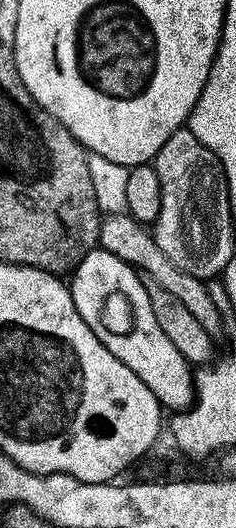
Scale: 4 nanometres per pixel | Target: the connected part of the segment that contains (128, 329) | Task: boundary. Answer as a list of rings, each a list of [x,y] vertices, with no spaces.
[[[99,246],[78,263],[70,278],[68,287],[72,302],[102,345],[152,390],[163,409],[189,408],[192,403],[191,365],[156,322],[143,277],[134,267]]]

